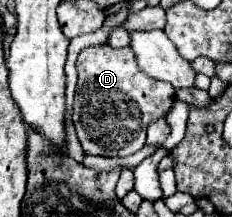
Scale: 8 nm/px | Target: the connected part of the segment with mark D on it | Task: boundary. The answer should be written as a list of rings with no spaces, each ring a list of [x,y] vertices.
[[[96,45],[84,49],[76,59],[78,89],[74,99],[74,127],[88,155],[128,157],[144,147],[150,121],[164,117],[174,103],[174,87],[144,75],[128,47],[114,49]]]

